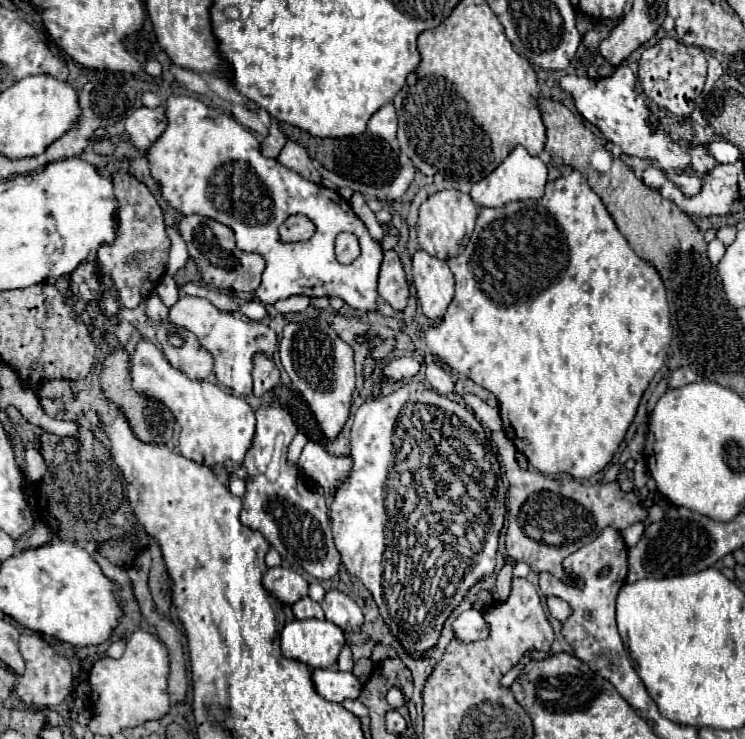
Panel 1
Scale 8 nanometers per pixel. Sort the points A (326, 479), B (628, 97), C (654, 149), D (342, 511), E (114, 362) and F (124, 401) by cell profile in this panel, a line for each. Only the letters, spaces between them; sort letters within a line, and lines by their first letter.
A
B C
D
E F

